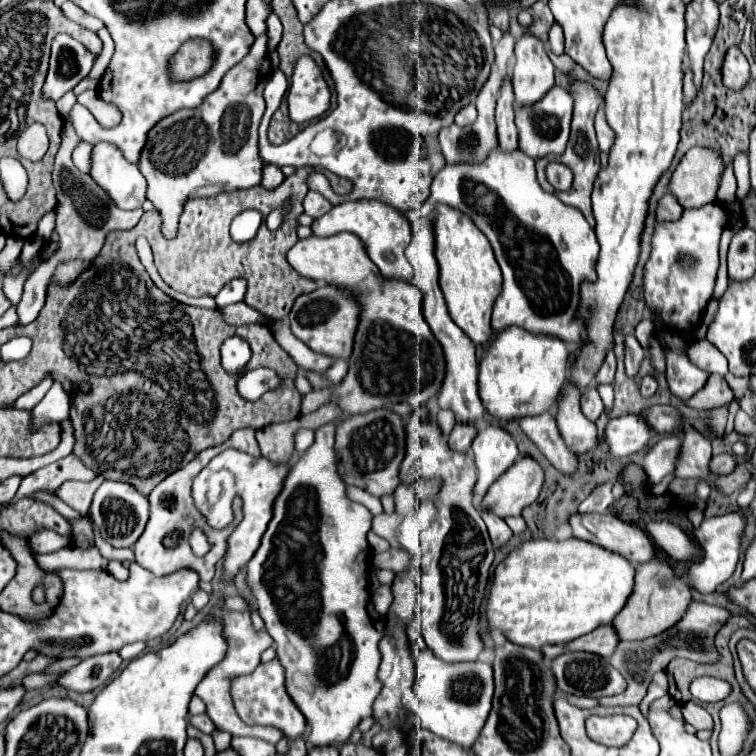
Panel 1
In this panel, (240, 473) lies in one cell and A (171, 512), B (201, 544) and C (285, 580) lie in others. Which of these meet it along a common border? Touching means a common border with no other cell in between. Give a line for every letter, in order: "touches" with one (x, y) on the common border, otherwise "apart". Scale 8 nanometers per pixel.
A: touches (235, 527)
B: apart
C: touches (271, 513)

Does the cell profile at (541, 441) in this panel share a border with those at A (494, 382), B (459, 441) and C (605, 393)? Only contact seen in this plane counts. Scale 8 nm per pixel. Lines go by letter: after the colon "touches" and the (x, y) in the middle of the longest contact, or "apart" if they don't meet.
A: touches (534, 415)
B: apart
C: apart

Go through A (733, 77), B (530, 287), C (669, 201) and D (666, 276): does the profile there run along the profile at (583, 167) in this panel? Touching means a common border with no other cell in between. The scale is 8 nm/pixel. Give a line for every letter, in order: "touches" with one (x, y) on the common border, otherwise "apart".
A: apart
B: touches (559, 198)
C: apart
D: apart

